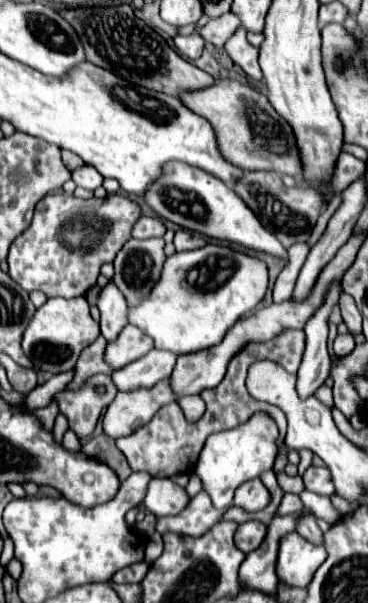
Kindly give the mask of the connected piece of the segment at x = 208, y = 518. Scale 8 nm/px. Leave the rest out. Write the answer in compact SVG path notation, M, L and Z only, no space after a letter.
M202 491L202 493L198 493L196 497L192 497L192 501L190 501L188 509L184 509L184 513L180 513L180 515L176 515L176 517L158 519L158 523L156 523L156 531L158 531L158 533L174 531L174 533L182 533L182 535L202 535L202 533L206 533L212 525L216 525L216 523L224 517L224 513L226 513L228 509L230 509L230 507L226 507L226 509L216 509L216 507L212 505L208 493Z

